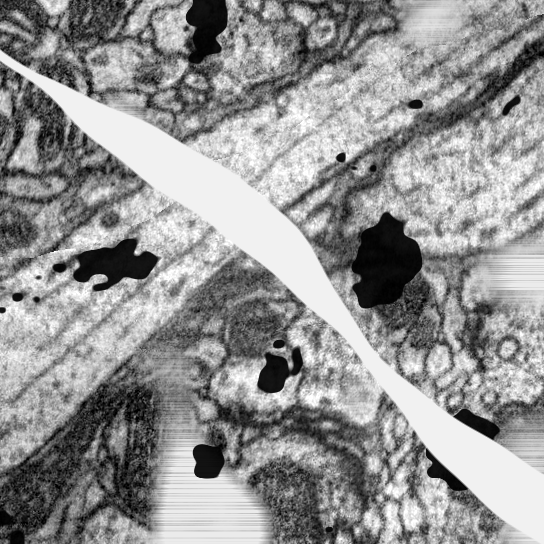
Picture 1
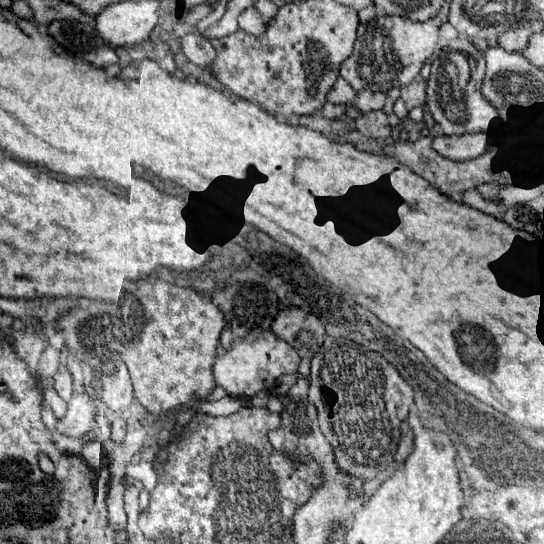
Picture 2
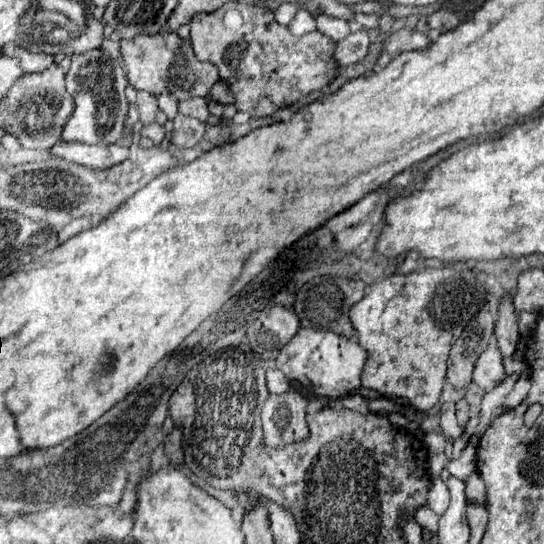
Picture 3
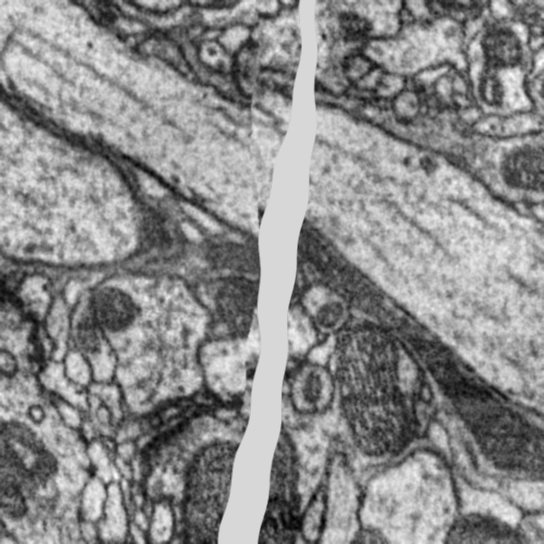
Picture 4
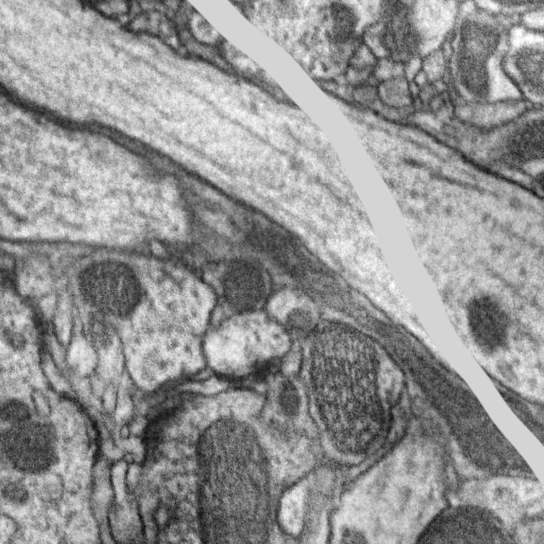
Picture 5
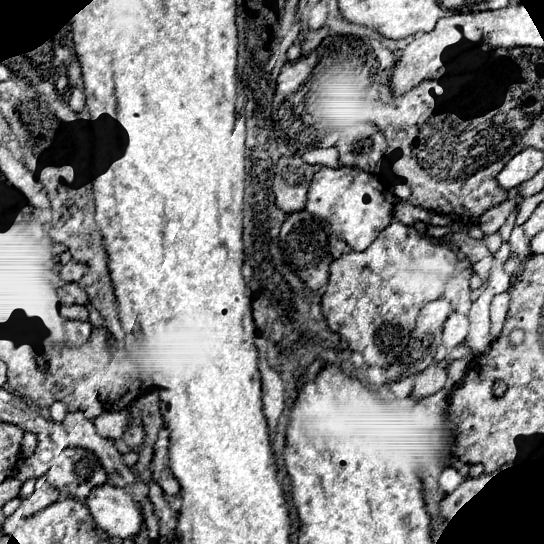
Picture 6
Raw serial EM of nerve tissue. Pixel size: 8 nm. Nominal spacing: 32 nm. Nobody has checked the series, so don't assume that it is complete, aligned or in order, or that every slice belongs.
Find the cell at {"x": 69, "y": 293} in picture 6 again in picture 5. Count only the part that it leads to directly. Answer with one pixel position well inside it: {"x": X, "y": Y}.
{"x": 385, "y": 70}

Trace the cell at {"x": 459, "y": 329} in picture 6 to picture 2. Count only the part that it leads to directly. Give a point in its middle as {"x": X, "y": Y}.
{"x": 81, "y": 413}

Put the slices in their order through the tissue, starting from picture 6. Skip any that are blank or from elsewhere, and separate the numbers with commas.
6, 4, 1, 3, 5, 2

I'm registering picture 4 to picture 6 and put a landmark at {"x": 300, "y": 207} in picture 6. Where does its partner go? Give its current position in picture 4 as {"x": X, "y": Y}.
{"x": 305, "y": 298}

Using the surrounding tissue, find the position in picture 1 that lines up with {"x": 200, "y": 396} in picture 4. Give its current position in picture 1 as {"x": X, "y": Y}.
{"x": 301, "y": 411}

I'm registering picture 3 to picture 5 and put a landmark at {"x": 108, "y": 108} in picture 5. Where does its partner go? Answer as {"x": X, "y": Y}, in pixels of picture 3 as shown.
{"x": 452, "y": 123}

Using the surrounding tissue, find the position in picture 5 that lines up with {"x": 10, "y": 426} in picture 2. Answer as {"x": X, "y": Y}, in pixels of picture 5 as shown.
{"x": 8, "y": 369}

